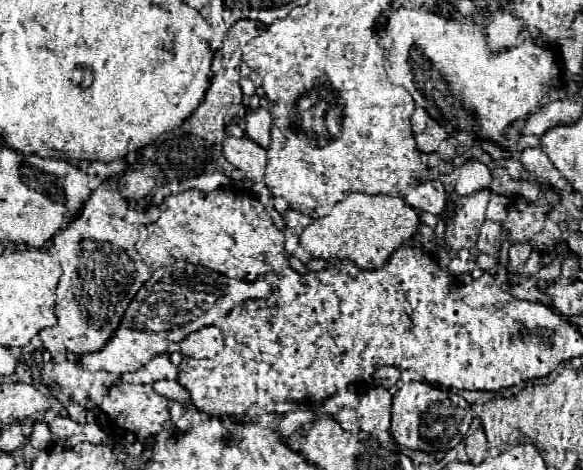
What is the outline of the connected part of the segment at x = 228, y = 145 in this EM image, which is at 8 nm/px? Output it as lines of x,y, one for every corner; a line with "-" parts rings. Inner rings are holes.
227,135
223,141
223,153
227,161
239,169
239,173
251,181
261,181
265,167
265,149
255,145
247,137

